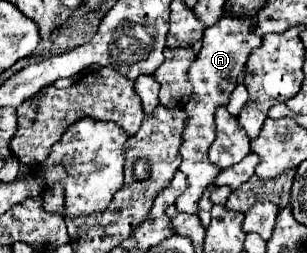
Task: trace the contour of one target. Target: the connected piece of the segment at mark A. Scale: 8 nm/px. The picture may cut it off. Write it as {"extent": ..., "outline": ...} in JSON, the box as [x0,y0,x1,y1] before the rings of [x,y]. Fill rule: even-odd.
{"extent":[174,17,262,213],"outline":[[[222,17],[216,25],[212,25],[204,31],[202,49],[198,53],[198,59],[192,63],[192,67],[188,71],[190,83],[194,85],[194,93],[186,105],[186,109],[190,111],[190,119],[188,119],[188,125],[184,131],[182,147],[180,147],[180,155],[182,155],[180,171],[188,177],[188,189],[174,203],[180,213],[198,213],[200,197],[204,195],[204,191],[210,185],[214,185],[214,179],[220,173],[220,169],[214,163],[210,163],[210,159],[208,159],[208,149],[216,139],[214,115],[216,115],[218,107],[228,105],[230,93],[238,85],[236,79],[238,79],[242,67],[246,65],[250,51],[260,47],[260,43],[262,43],[262,37],[252,31],[250,19]]]}

